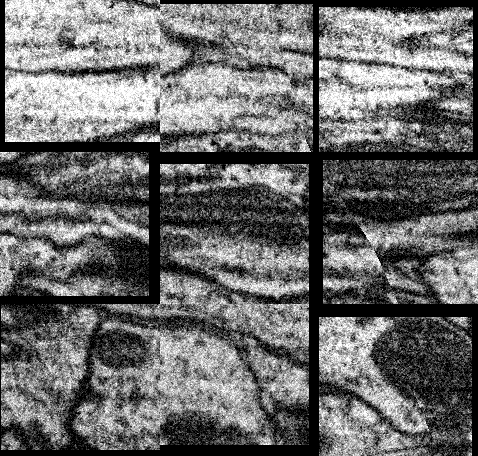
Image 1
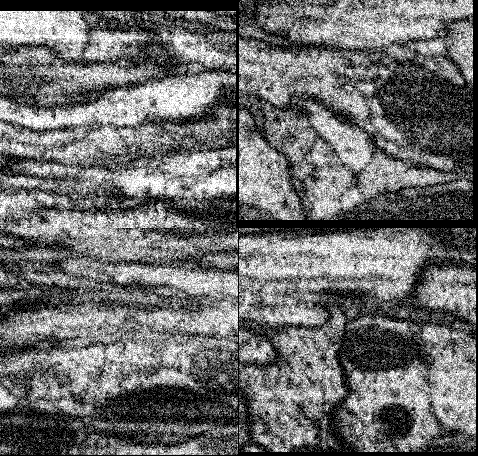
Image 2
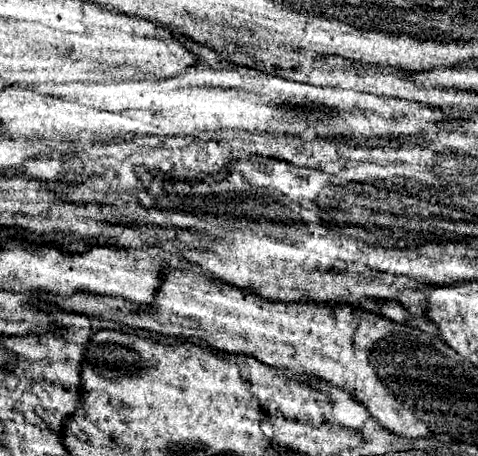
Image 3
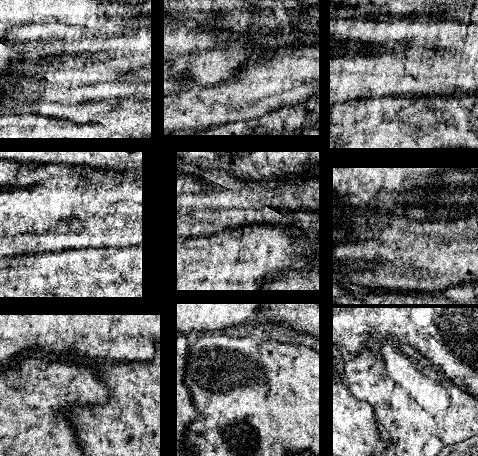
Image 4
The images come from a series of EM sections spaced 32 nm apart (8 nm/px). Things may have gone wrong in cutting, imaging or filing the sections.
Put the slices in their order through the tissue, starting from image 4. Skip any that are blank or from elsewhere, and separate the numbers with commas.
4, 2, 3, 1

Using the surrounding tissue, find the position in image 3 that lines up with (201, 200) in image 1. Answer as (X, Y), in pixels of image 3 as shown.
(209, 198)

